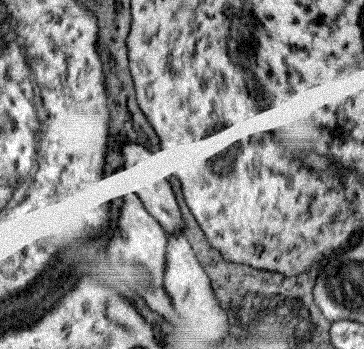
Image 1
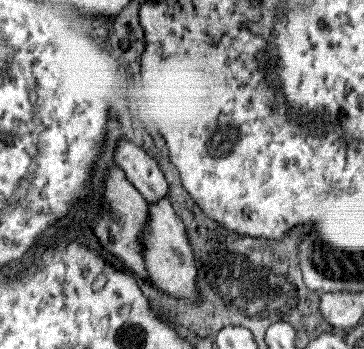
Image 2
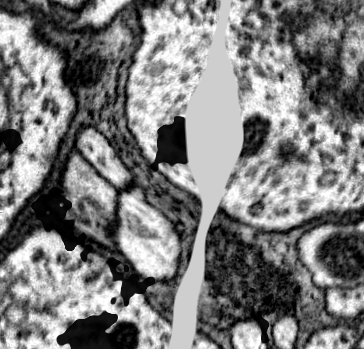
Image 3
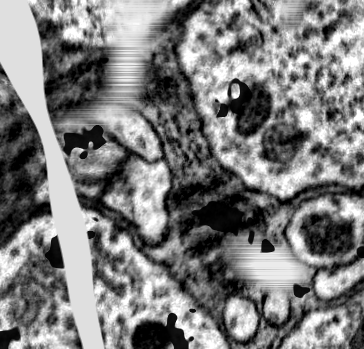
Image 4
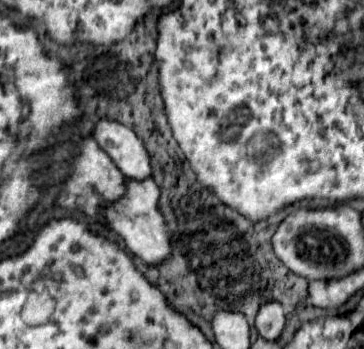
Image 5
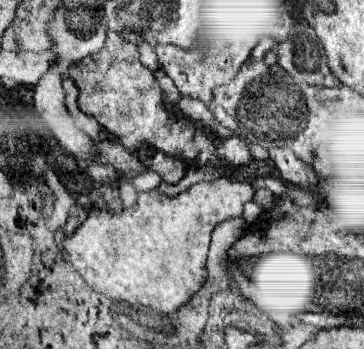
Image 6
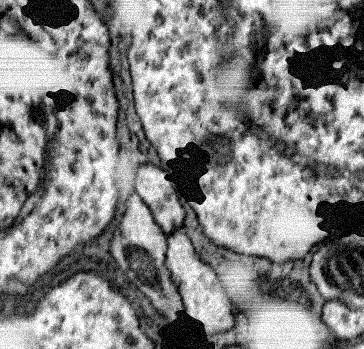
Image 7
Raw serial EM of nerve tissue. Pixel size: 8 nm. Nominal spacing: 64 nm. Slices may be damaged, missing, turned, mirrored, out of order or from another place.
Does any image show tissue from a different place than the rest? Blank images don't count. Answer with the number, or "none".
6

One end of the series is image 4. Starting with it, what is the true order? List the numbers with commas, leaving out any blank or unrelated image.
4, 5, 3, 2, 1, 7

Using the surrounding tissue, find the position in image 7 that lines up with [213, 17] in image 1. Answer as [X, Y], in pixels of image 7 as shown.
[225, 48]

